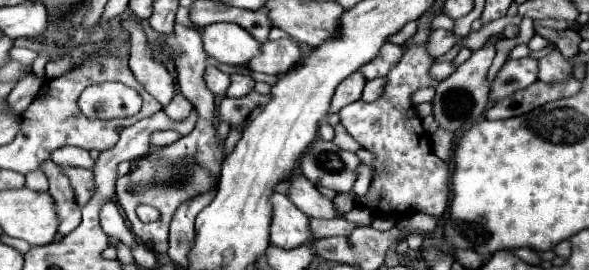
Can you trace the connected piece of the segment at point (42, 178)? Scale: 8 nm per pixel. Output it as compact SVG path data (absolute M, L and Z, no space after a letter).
M35 170L35 172L27 174L25 178L27 178L27 182L25 182L27 188L31 188L31 190L39 190L39 192L47 192L49 182L47 182L47 176L45 176L41 170Z

